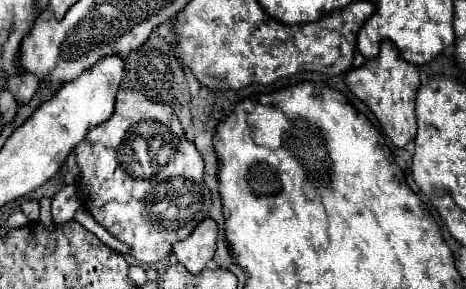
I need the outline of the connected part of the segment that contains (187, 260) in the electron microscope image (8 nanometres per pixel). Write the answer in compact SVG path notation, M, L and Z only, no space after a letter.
M207 219L195 227L195 231L185 239L173 245L173 253L179 263L187 267L189 273L201 273L207 267L207 261L213 259L217 249L217 223Z

